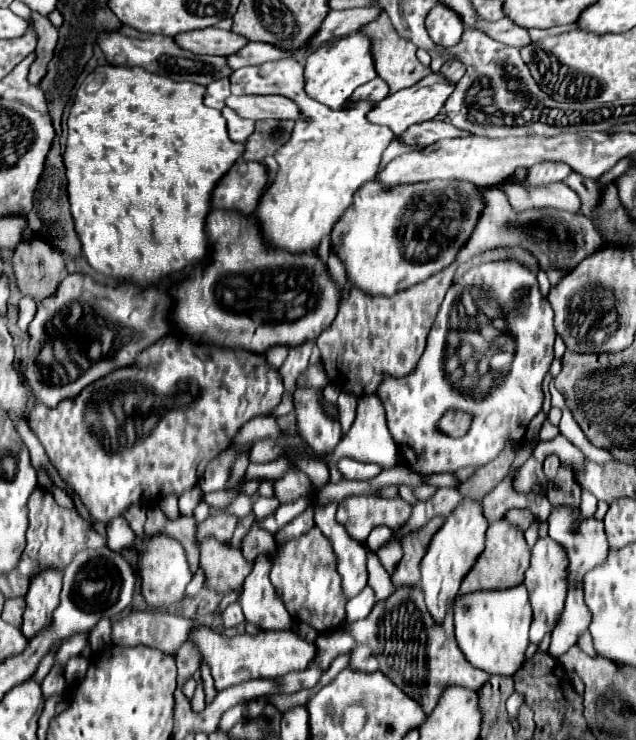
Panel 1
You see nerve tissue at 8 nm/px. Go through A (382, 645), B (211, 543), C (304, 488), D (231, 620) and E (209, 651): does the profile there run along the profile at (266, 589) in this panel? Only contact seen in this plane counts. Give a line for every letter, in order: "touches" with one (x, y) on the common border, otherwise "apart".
A: apart
B: touches (245, 577)
C: apart
D: touches (241, 609)
E: touches (277, 629)

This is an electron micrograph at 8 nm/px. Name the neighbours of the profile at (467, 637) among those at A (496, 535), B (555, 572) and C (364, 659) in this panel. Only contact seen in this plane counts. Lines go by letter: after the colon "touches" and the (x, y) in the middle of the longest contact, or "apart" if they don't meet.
A: touches (490, 589)
B: touches (530, 609)
C: apart

